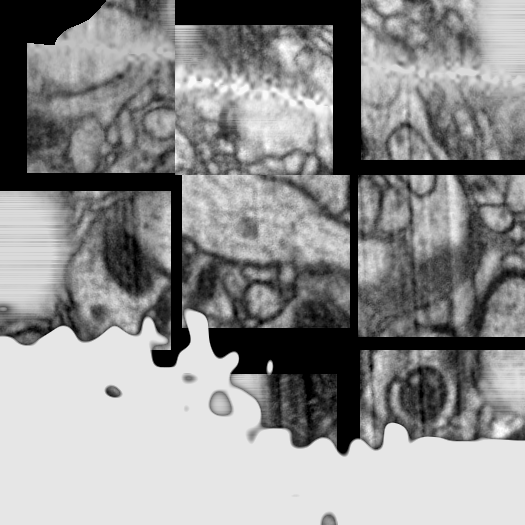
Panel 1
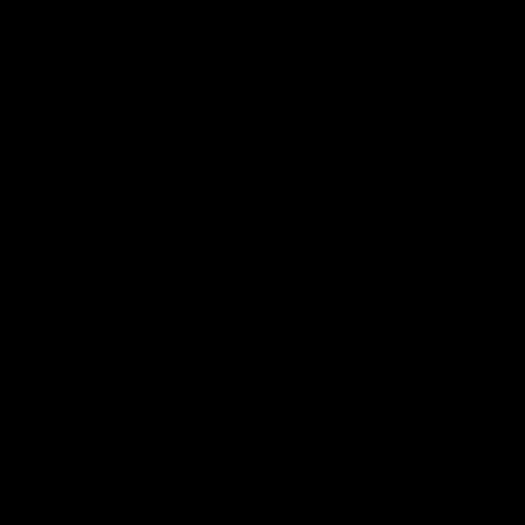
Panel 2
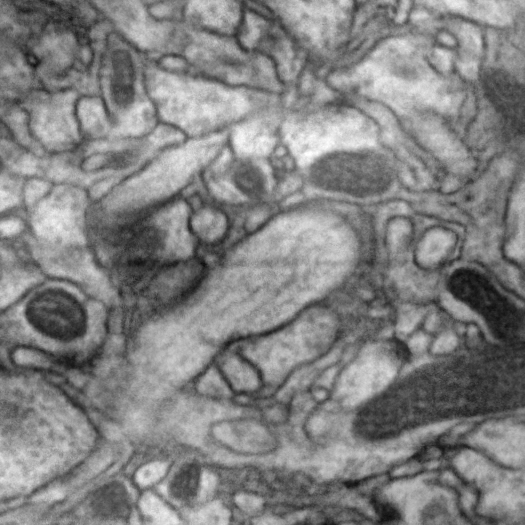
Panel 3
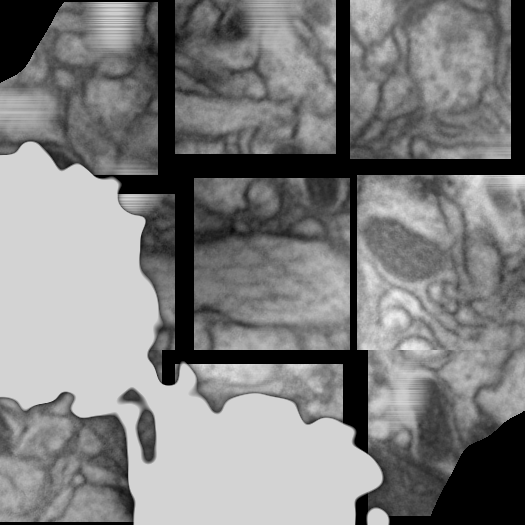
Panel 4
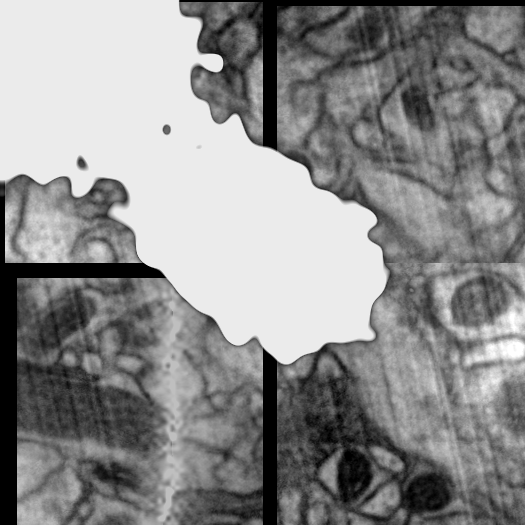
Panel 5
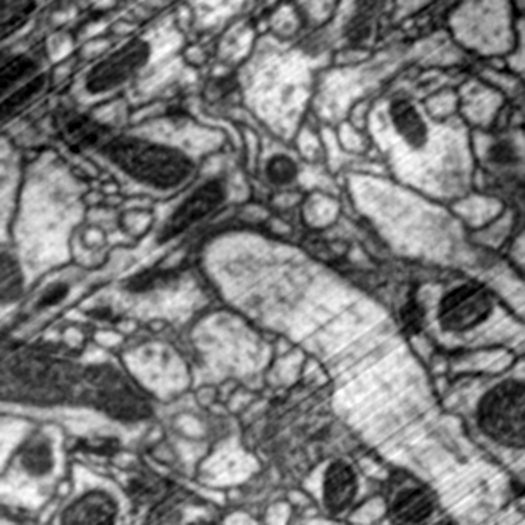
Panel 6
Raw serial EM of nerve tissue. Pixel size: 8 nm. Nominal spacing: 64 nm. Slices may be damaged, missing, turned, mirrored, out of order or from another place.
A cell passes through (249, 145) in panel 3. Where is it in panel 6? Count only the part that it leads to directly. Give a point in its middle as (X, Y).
(276, 82)

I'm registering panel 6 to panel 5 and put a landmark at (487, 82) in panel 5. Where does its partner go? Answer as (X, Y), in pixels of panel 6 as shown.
(473, 86)

